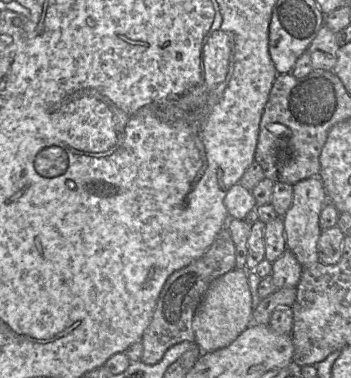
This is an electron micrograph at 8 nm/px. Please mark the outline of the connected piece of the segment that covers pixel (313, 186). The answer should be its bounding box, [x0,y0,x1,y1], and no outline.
[283,177,328,268]

